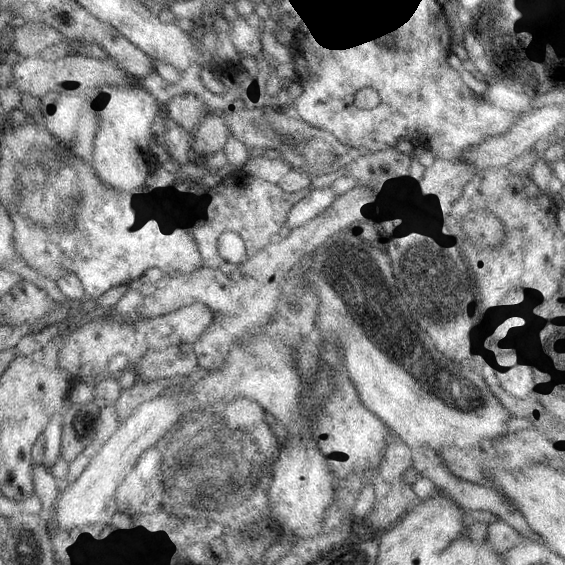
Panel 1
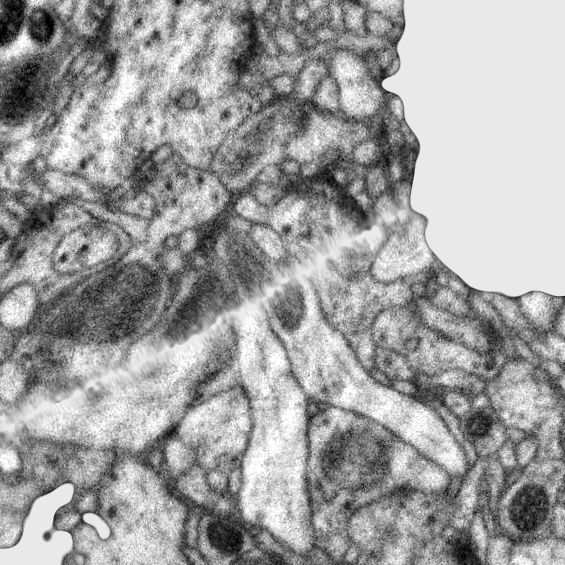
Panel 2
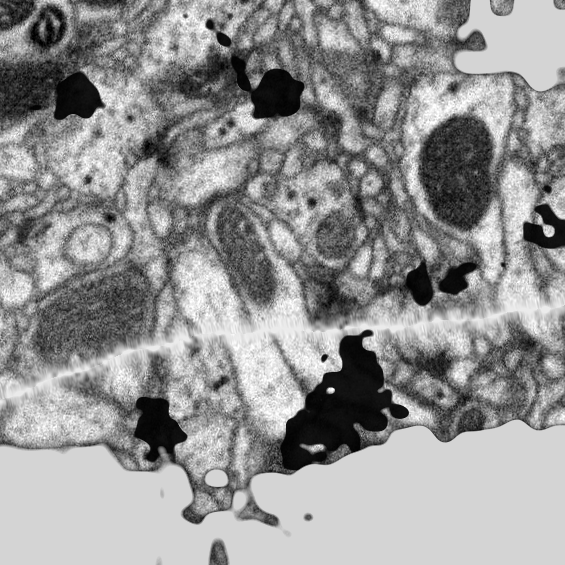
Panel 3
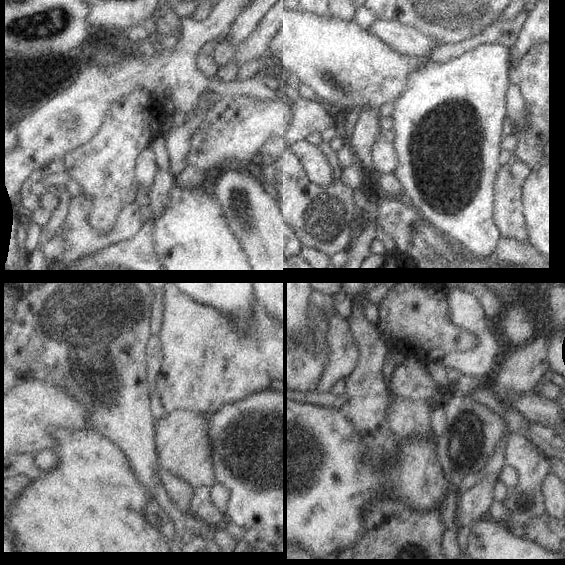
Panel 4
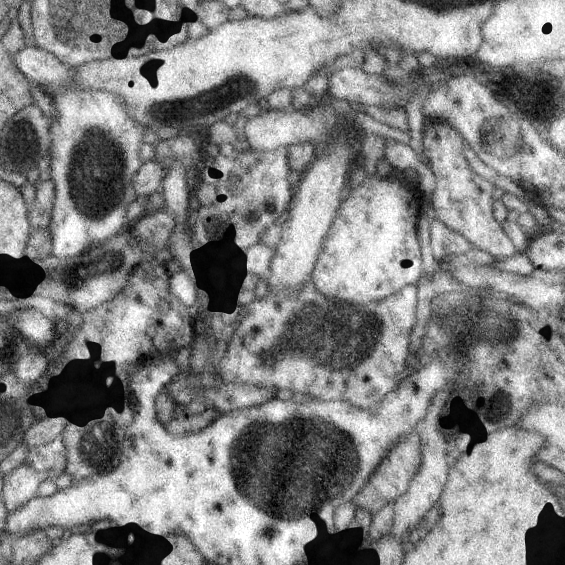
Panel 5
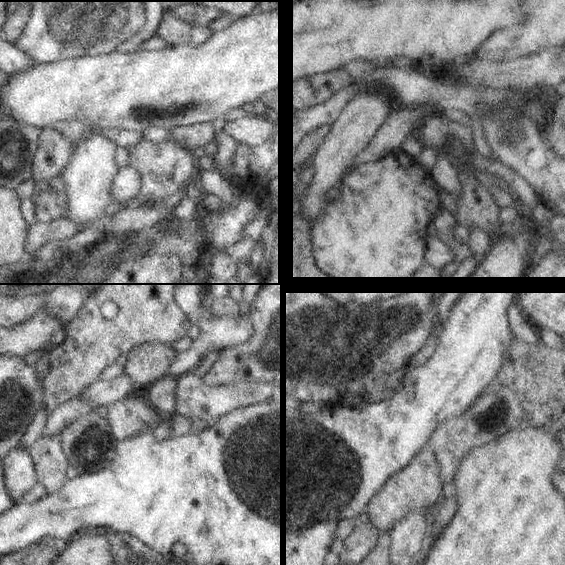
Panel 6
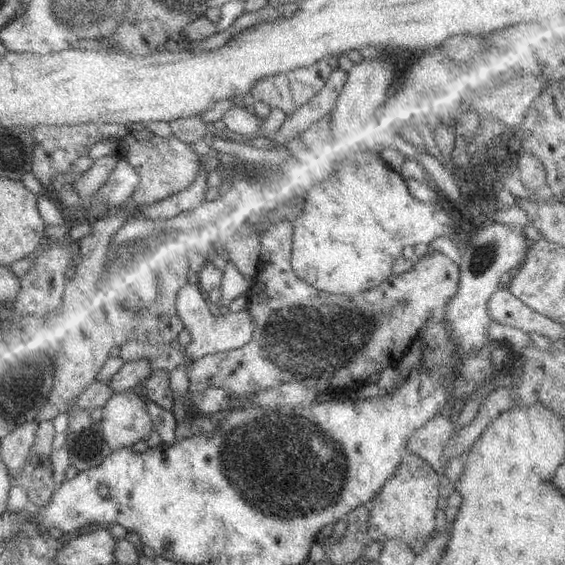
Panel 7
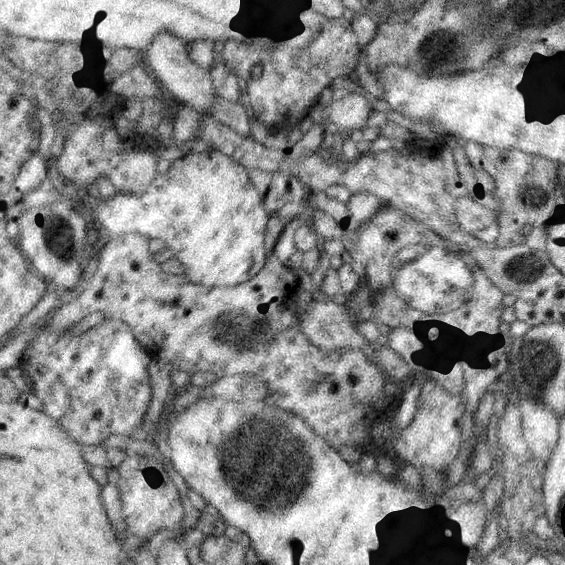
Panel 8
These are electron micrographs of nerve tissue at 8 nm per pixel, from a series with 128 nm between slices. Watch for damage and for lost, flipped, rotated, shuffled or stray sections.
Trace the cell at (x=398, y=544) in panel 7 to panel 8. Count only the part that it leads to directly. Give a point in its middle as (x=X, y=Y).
(x=172, y=558)

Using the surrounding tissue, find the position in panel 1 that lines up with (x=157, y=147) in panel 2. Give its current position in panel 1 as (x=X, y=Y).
(x=396, y=136)

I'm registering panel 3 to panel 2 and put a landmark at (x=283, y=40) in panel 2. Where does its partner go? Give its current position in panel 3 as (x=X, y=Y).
(x=293, y=44)

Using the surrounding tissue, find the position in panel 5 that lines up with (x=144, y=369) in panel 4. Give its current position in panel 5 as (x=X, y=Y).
(x=423, y=383)

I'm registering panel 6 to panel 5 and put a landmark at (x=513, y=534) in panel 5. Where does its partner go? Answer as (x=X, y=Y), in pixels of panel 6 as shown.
(x=516, y=544)

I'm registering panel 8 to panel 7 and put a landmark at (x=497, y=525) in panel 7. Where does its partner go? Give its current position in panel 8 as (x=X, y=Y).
(x=70, y=499)

